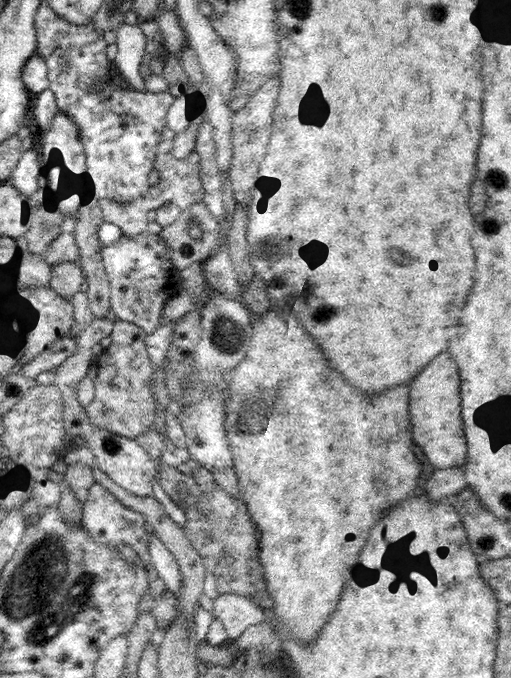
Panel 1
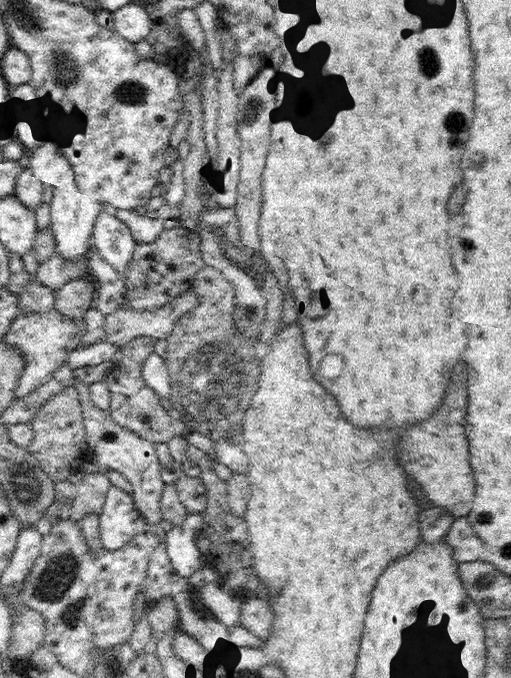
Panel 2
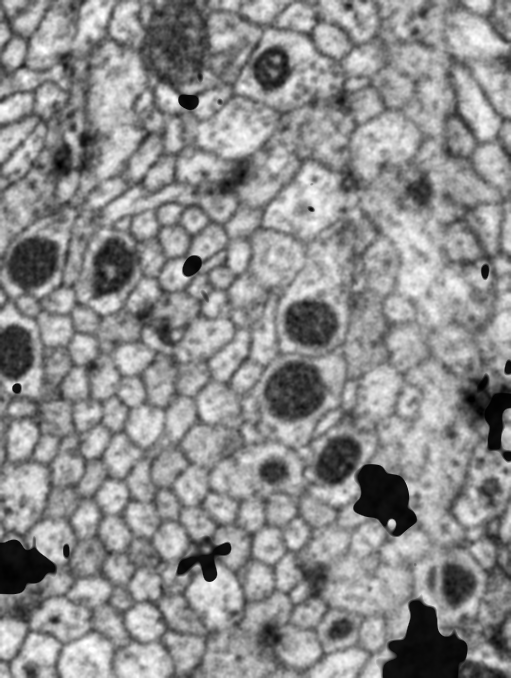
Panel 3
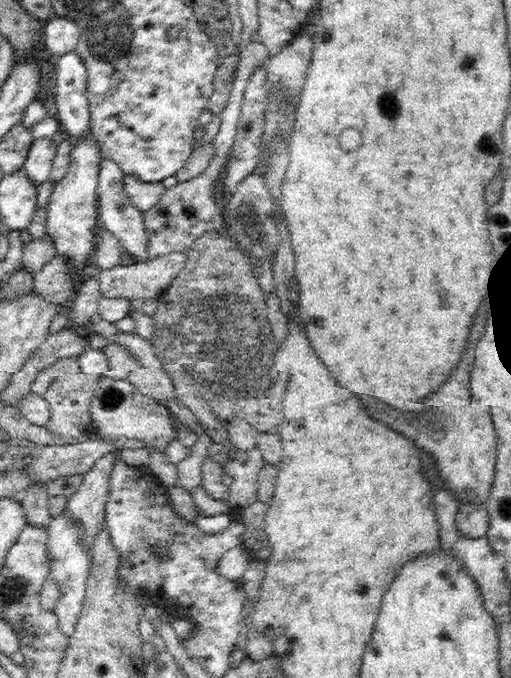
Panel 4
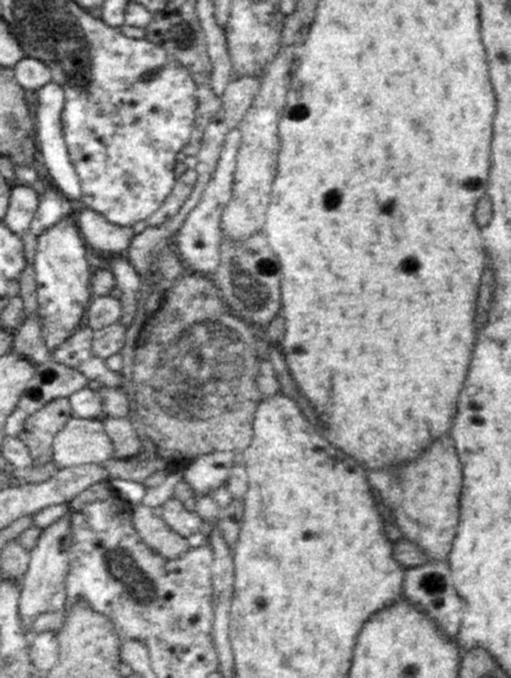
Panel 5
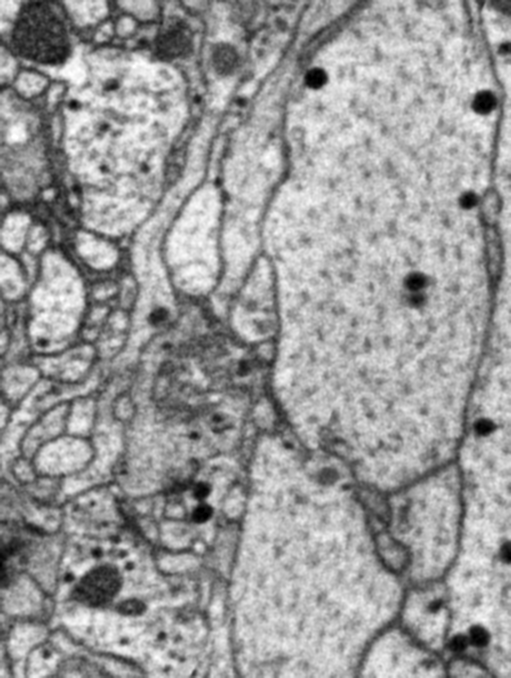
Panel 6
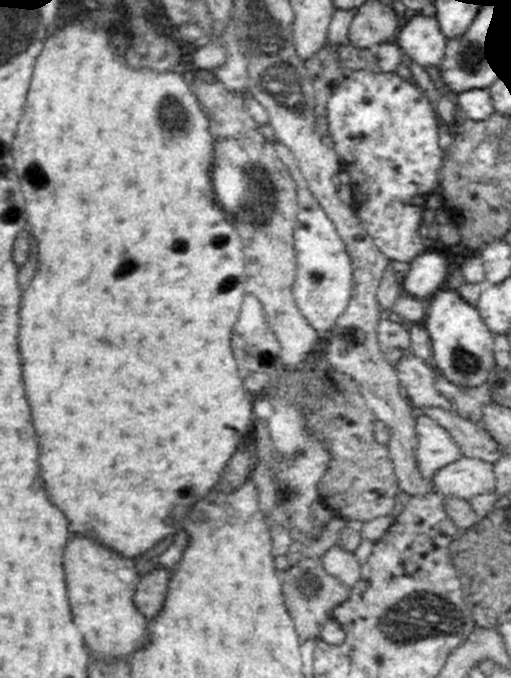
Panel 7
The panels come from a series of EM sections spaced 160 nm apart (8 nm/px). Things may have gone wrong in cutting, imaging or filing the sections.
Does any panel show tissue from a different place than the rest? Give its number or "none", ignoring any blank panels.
3

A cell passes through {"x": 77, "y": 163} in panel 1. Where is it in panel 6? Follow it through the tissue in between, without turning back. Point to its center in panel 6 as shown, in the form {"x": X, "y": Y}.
{"x": 57, "y": 309}

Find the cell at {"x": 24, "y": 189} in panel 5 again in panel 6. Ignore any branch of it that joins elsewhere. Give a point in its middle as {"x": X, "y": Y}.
{"x": 16, "y": 225}

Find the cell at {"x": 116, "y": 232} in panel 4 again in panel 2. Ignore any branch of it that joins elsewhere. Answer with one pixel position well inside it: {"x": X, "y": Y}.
{"x": 113, "y": 238}

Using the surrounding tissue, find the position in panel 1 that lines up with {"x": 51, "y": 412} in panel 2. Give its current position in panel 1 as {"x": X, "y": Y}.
{"x": 35, "y": 406}

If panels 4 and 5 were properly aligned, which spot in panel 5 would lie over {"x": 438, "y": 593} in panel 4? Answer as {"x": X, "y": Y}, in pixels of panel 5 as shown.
{"x": 409, "y": 610}

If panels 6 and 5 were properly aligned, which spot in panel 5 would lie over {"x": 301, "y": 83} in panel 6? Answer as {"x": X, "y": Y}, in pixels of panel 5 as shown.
{"x": 304, "y": 76}

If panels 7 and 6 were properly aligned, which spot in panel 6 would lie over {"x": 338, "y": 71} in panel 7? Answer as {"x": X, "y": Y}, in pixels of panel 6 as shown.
{"x": 167, "y": 50}

